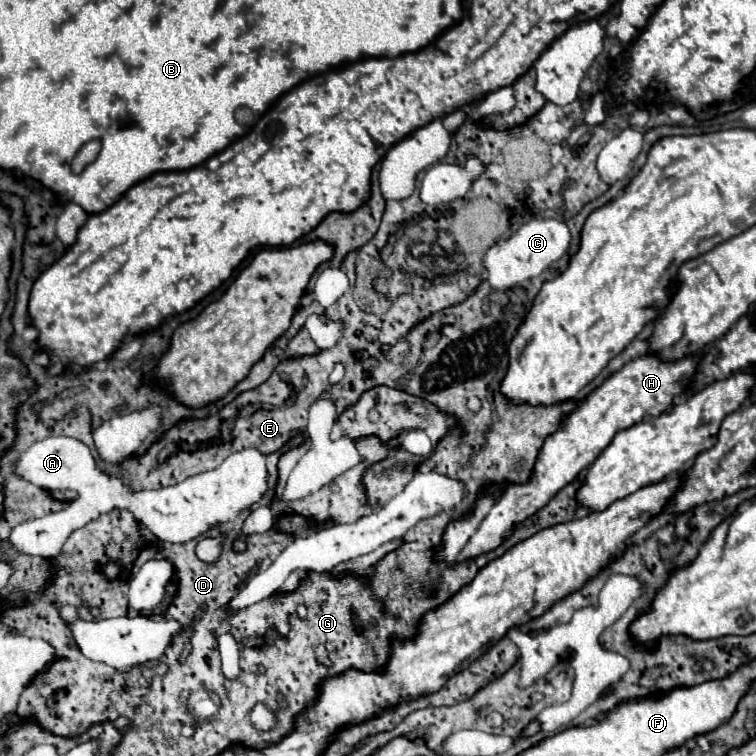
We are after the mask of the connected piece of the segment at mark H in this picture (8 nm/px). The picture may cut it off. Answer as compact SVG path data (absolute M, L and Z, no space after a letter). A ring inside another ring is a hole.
M641 356L609 380L597 386L587 398L563 420L557 432L547 436L533 466L533 474L525 484L485 484L475 498L471 512L459 520L451 520L441 536L441 546L433 550L433 558L445 564L457 564L495 550L513 534L513 528L541 510L563 486L571 484L599 454L609 446L613 436L645 418L657 418L673 406L673 398L681 396L685 384L697 370L697 358L687 356L677 362L661 362L655 356Z

